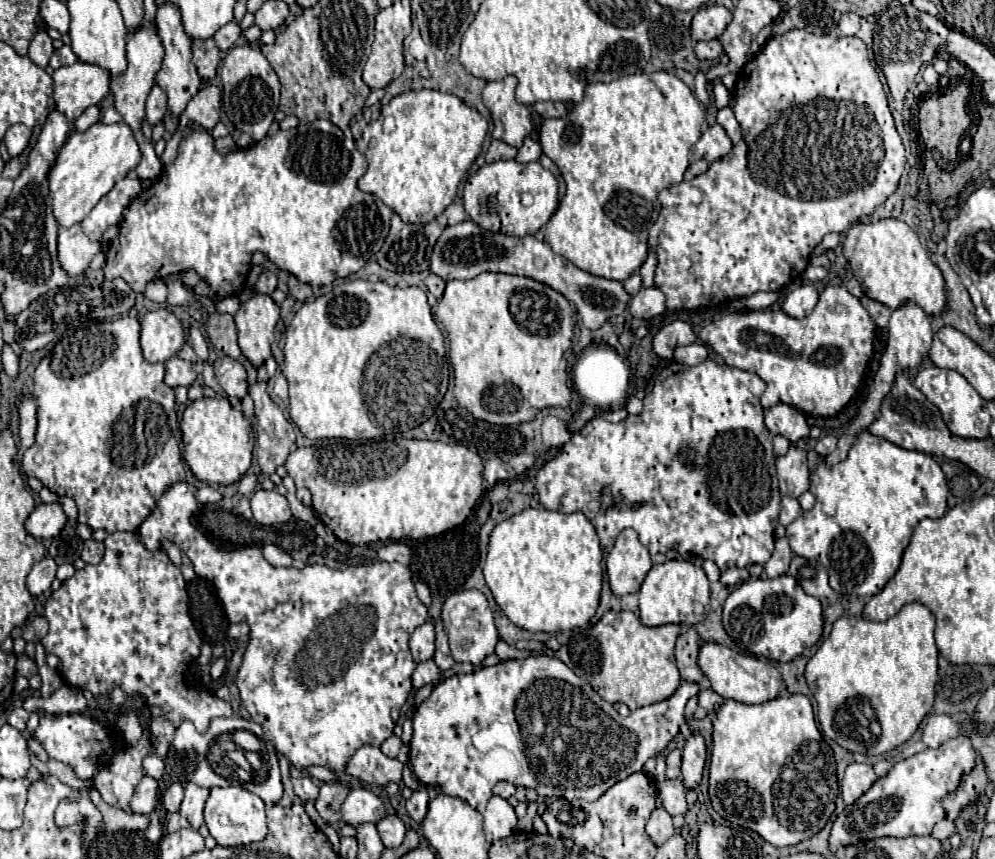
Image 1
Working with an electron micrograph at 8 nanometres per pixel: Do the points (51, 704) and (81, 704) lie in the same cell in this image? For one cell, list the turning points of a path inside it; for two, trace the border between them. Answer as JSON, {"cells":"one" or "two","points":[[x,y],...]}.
{"cells":"one","points":[[66,706]]}

